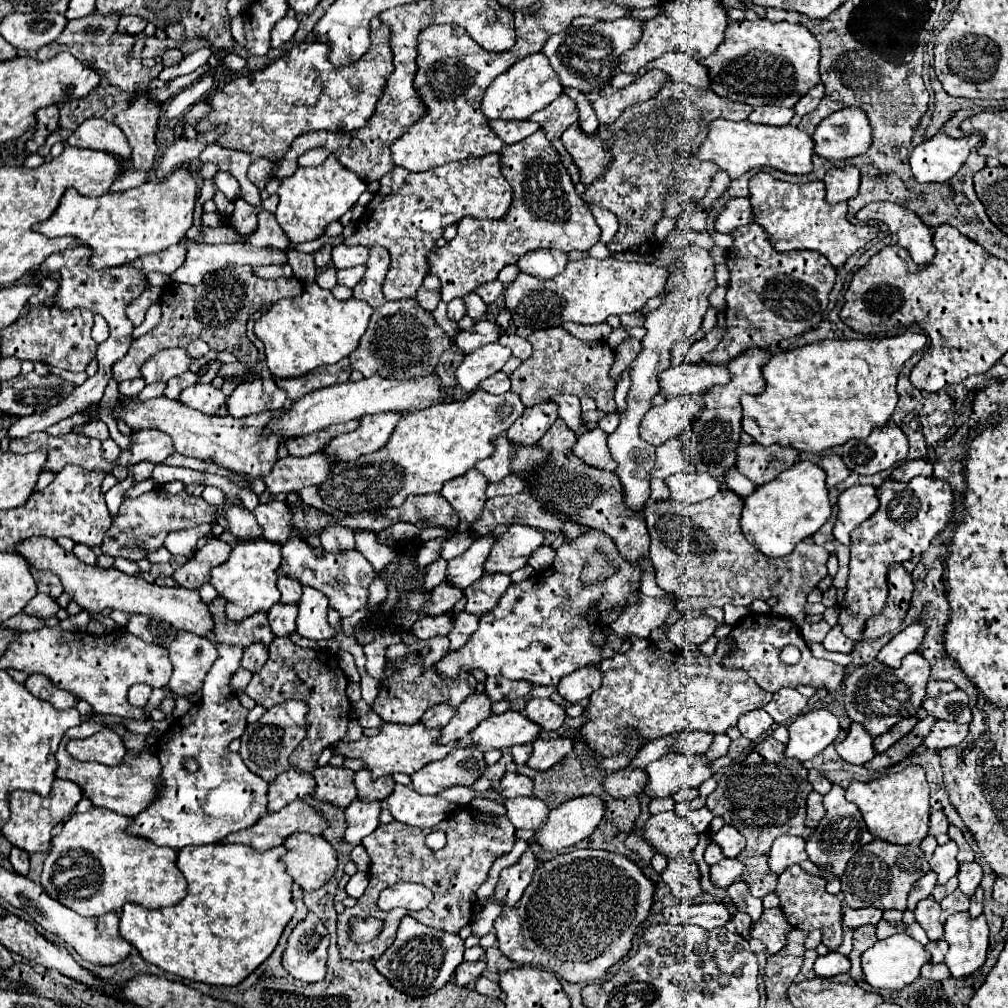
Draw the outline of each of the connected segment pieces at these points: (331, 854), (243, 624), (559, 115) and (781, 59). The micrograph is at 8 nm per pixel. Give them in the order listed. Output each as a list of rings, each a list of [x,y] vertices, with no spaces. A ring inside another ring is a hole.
[[[295,833],[285,839],[289,853],[283,857],[287,873],[303,891],[323,887],[337,869],[337,851],[327,839],[311,833]]]
[[[217,597],[209,603],[209,611],[213,613],[213,619],[215,619],[217,643],[231,643],[241,647],[247,647],[249,643],[255,643],[255,641],[263,641],[265,645],[271,643],[273,633],[267,623],[267,613],[259,611],[241,621],[231,621],[225,613],[225,607],[227,603],[223,597]]]
[[[561,93],[559,99],[555,99],[551,105],[547,105],[543,111],[537,111],[531,121],[539,123],[541,129],[545,129],[547,139],[555,139],[561,137],[563,131],[575,123],[579,119],[579,109],[575,105],[575,101],[567,95]]]
[[[745,19],[741,23],[731,23],[727,27],[727,39],[717,47],[715,53],[701,59],[701,63],[711,71],[711,91],[727,97],[731,101],[743,101],[753,107],[757,105],[779,105],[779,107],[795,107],[795,103],[815,85],[821,83],[819,77],[819,55],[821,43],[815,35],[797,23],[775,23],[769,19]]]

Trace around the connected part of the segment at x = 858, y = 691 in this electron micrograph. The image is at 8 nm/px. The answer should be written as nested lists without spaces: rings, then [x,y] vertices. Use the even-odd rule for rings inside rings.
[[[917,651],[909,653],[903,659],[903,665],[899,669],[889,669],[879,661],[861,665],[847,675],[843,685],[843,691],[845,691],[843,703],[845,703],[847,715],[853,721],[863,723],[871,737],[883,735],[901,719],[915,715],[917,707],[925,697],[927,681],[929,681],[929,663]]]

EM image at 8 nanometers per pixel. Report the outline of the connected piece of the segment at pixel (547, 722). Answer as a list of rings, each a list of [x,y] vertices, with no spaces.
[[[533,697],[533,699],[529,699],[525,711],[531,721],[541,725],[543,731],[557,731],[565,719],[565,709],[551,699]]]

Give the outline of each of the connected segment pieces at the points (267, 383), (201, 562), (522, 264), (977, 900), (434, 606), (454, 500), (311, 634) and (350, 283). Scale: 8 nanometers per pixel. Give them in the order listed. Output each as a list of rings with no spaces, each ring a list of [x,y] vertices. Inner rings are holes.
[[[273,379],[245,381],[227,397],[227,413],[231,417],[247,417],[263,411],[277,411],[287,405],[287,395]]]
[[[209,537],[207,545],[199,549],[183,567],[175,571],[175,579],[181,587],[187,589],[197,589],[201,583],[209,579],[209,571],[231,555],[231,545],[219,537]]]
[[[537,249],[537,251],[531,251],[531,253],[523,255],[517,261],[517,267],[519,267],[519,271],[535,275],[539,279],[551,279],[551,277],[555,277],[563,271],[565,263],[567,263],[565,253],[555,251],[555,249],[549,249],[549,251]]]
[[[981,887],[975,891],[975,895],[971,897],[971,907],[969,907],[971,917],[979,917],[983,913],[983,891]]]
[[[443,581],[439,587],[433,589],[433,599],[431,599],[431,611],[427,611],[427,615],[439,615],[443,611],[453,609],[453,605],[463,597],[463,589],[449,585],[447,581]]]
[[[471,469],[465,475],[447,481],[441,489],[441,495],[457,511],[459,521],[463,525],[471,525],[481,517],[481,511],[485,507],[485,489],[487,479],[477,469]]]
[[[303,587],[303,597],[299,599],[297,607],[297,633],[301,637],[313,641],[333,637],[333,629],[327,623],[327,597],[321,591],[313,587]]]
[[[357,265],[357,267],[351,267],[351,269],[341,269],[337,273],[337,283],[353,289],[363,279],[365,271],[367,271],[367,265]]]

